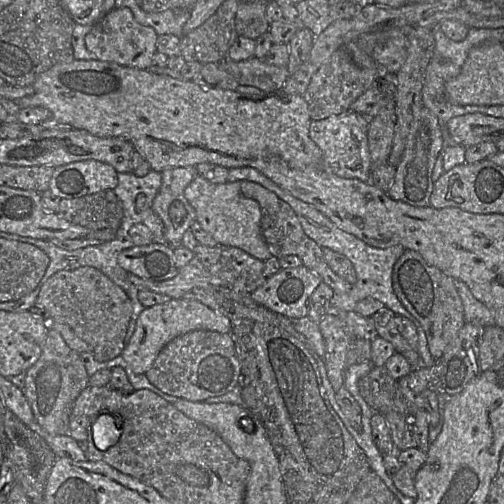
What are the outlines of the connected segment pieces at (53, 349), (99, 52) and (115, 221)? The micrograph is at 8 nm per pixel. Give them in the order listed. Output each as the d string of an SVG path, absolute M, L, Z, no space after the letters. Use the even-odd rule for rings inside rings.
M50 329L41 356L26 371L23 388L23 393L39 425L51 435L68 434L74 402L88 385L89 376L80 354L66 344L58 331Z
M115 8L93 25L84 42L86 49L94 54L95 60L146 70L152 65L157 52L157 38L155 30L139 24L130 9Z
M103 190L81 198L61 199L58 216L89 230L117 230L123 220L123 207L113 190Z

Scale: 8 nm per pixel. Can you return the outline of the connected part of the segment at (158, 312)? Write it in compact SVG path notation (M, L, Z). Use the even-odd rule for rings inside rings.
M173 299L145 308L136 321L135 331L124 347L121 356L136 374L144 374L150 369L160 350L174 338L193 330L231 333L232 324L228 317L212 310L198 300Z

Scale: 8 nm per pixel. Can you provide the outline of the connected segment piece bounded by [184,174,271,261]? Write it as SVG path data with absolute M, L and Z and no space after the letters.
M198 174L185 188L184 196L195 210L195 221L213 237L217 245L237 247L265 261L271 253L261 235L260 206L257 201L242 194L240 182L214 184Z

